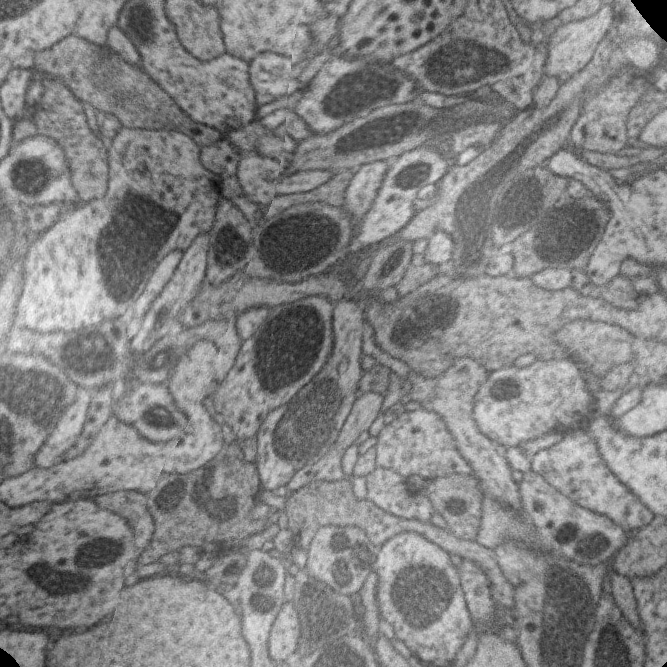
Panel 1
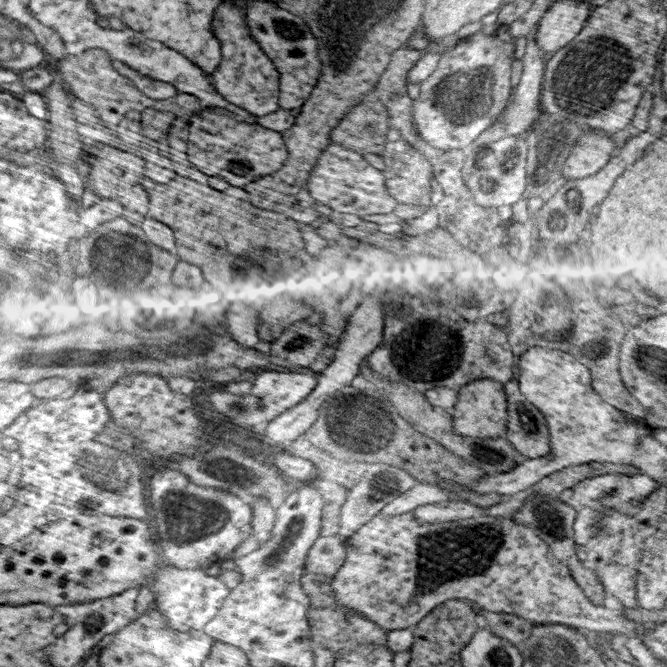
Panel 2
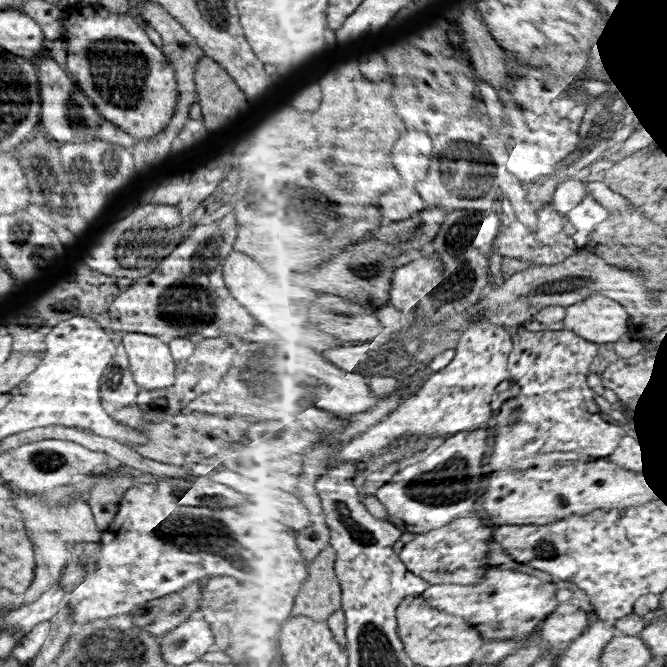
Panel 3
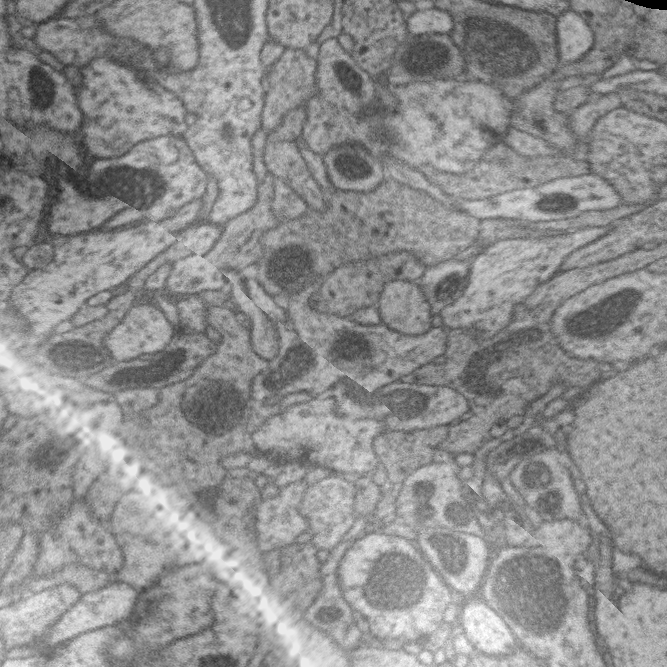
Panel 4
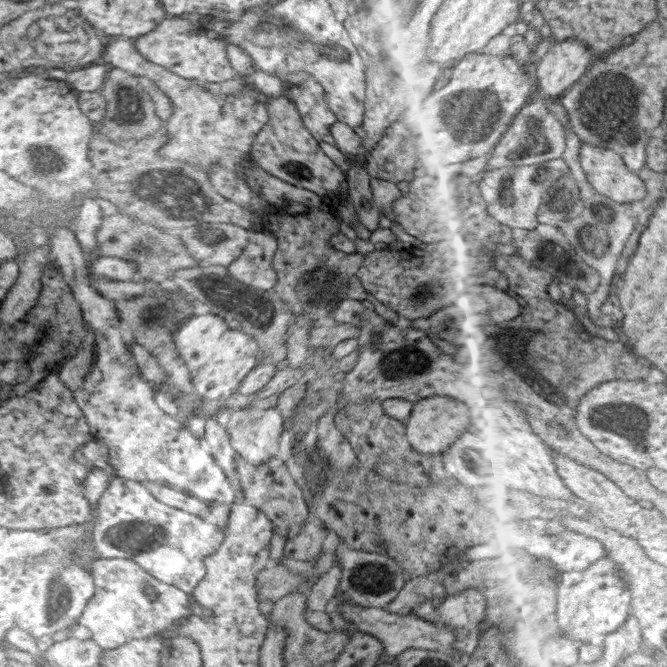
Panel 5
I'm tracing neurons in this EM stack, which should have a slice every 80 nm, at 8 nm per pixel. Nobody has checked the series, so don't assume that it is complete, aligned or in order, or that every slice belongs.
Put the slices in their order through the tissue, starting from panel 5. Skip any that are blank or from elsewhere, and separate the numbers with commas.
5, 4, 3, 2, 1

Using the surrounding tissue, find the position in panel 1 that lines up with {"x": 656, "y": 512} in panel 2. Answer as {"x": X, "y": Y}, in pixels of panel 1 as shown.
{"x": 5, "y": 448}

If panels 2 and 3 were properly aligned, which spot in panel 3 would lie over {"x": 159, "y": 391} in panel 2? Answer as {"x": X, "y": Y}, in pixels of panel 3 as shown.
{"x": 465, "y": 357}

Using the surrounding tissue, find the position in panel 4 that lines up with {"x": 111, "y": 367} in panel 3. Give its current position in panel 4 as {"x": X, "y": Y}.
{"x": 451, "y": 298}

